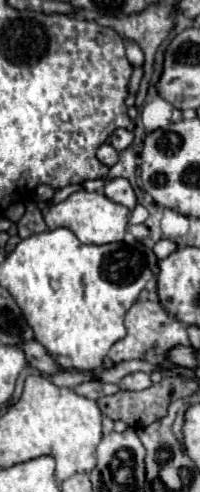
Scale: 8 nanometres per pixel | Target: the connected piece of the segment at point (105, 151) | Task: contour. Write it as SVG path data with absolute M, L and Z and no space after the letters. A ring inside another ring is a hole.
M102 144L102 146L98 148L98 160L100 160L102 164L106 164L106 166L114 166L116 160L118 160L118 152L116 152L110 144Z

